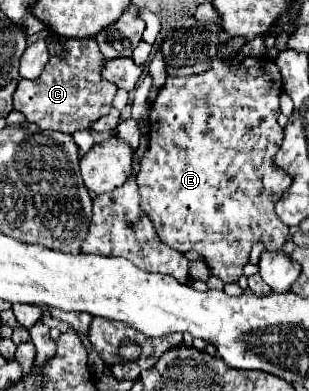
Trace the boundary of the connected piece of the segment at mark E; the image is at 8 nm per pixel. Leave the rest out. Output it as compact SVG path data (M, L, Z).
M237 54L225 60L215 56L207 64L209 70L203 74L167 78L159 90L159 100L153 100L149 150L139 170L139 194L141 208L153 220L161 242L183 254L189 250L199 252L211 274L229 284L241 278L255 242L263 242L267 250L283 248L289 228L275 216L273 204L285 194L293 178L273 164L273 156L279 152L283 140L283 128L277 124L283 80L275 60Z

